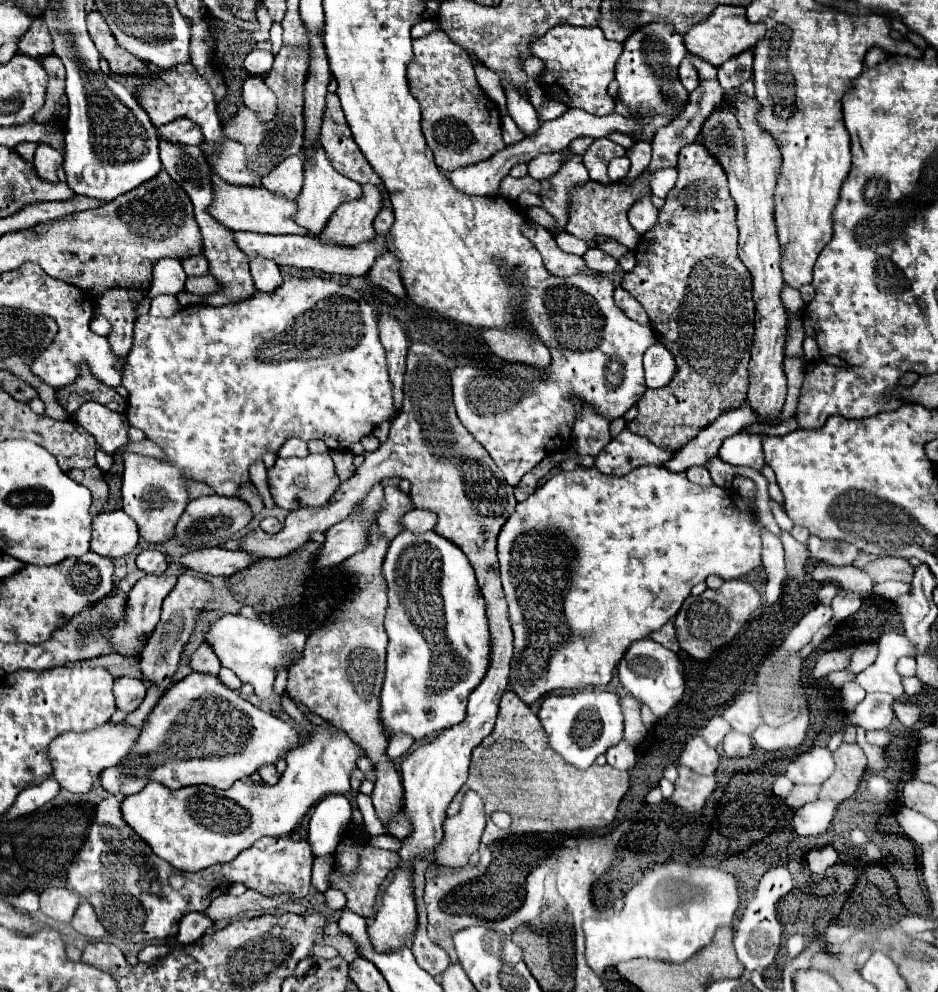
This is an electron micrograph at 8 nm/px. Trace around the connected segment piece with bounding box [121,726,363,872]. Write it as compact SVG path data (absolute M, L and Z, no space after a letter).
M335 726L331 728L317 728L317 732L305 742L303 746L293 748L287 752L287 770L283 772L281 780L275 786L259 786L251 782L235 782L227 790L217 790L211 786L187 786L179 790L169 790L159 782L149 782L141 792L125 798L121 802L123 820L151 846L151 850L167 860L171 866L179 870L199 872L215 864L225 864L233 860L239 852L249 848L255 840L263 836L287 836L291 834L297 824L303 822L307 810L325 798L327 794L345 794L351 790L349 776L357 768L355 760L363 756L361 748L341 730Z

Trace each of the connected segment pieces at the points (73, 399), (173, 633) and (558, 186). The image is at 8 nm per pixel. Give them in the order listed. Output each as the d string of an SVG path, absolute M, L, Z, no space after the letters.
M81 364L81 372L77 374L77 380L73 384L56 389L56 398L63 403L63 408L69 416L73 416L81 408L81 404L85 404L89 400L109 406L111 410L121 412L121 414L127 412L127 400L123 396L119 396L119 392L115 388L101 384L89 372L89 368L85 368L85 364Z
M179 576L177 586L173 588L173 592L165 598L163 602L163 612L161 612L161 622L157 624L157 628L151 632L143 652L141 652L141 660L139 660L139 672L141 672L141 680L151 682L157 688L169 688L169 684L173 682L173 674L177 670L179 664L179 656L181 650L185 646L185 642L189 640L193 626L199 618L199 612L203 610L203 604L207 600L211 600L213 596L213 586L201 578L193 578L193 576Z
M569 156L565 164L561 164L559 172L541 180L541 200L543 208L555 216L557 230L563 230L567 224L567 204L571 196L571 188L589 180L587 168L583 166L581 156Z

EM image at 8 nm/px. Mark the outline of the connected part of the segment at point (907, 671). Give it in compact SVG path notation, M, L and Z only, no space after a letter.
M907 656L899 658L899 662L897 662L897 672L899 672L901 676L915 676L915 660L913 660L913 658L907 658Z

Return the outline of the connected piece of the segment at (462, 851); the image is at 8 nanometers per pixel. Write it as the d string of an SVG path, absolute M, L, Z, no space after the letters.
M467 792L461 812L457 816L445 818L441 852L437 852L435 862L451 868L465 866L469 862L469 856L479 850L483 828L483 800L475 792Z

